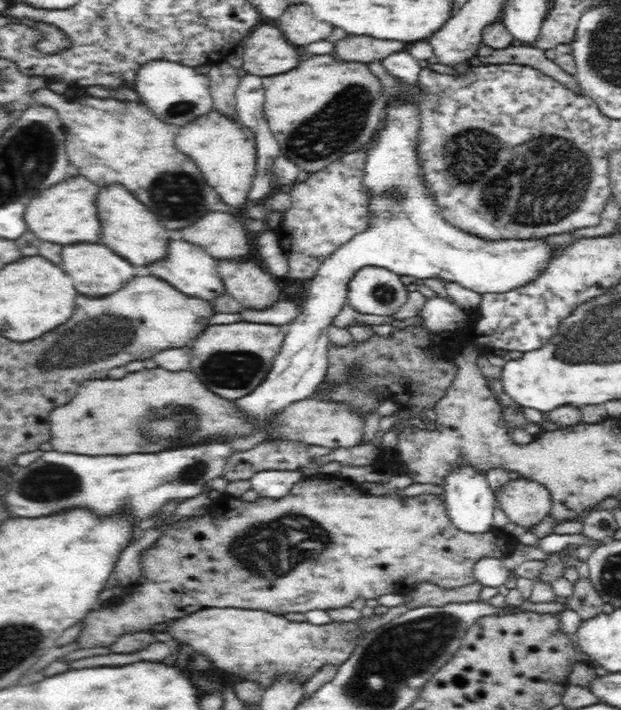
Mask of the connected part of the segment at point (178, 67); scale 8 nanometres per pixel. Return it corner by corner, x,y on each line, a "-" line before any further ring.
156,60
141,68
136,80
136,92
140,94
142,103
154,113
156,118
170,126
184,128
196,123
202,116
213,112
213,98
210,92
209,77
198,74
192,67
170,62
170,60

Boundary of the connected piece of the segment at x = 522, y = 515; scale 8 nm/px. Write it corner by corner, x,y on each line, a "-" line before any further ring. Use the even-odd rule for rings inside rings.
522,478
509,482
498,497
510,520
527,529
538,528
552,515
552,493
532,480

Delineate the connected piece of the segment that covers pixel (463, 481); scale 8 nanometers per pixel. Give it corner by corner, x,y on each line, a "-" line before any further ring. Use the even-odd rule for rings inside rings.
463,469
446,481
443,494
442,503
451,530
458,531
461,535
471,536
483,536
496,531
494,527
495,496
486,478
476,475
470,469

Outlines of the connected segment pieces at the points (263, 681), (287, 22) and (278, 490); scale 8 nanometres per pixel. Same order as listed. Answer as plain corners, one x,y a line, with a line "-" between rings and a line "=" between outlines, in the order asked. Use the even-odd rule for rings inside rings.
202,607
172,619
161,632
166,639
174,638
180,646
189,646
205,656
212,667
227,675
242,675
251,683
258,681
263,688
270,686
274,675
280,673
294,671
308,681
325,662
340,664
364,634
355,623
318,626
308,621
290,621
264,610
240,607
=
292,8
278,22
278,28
292,46
310,46
324,42
334,32
334,28
330,28
328,24
320,24
310,8
=
265,471
256,473
249,481
251,489
258,492
260,497
279,499
301,480
301,472

